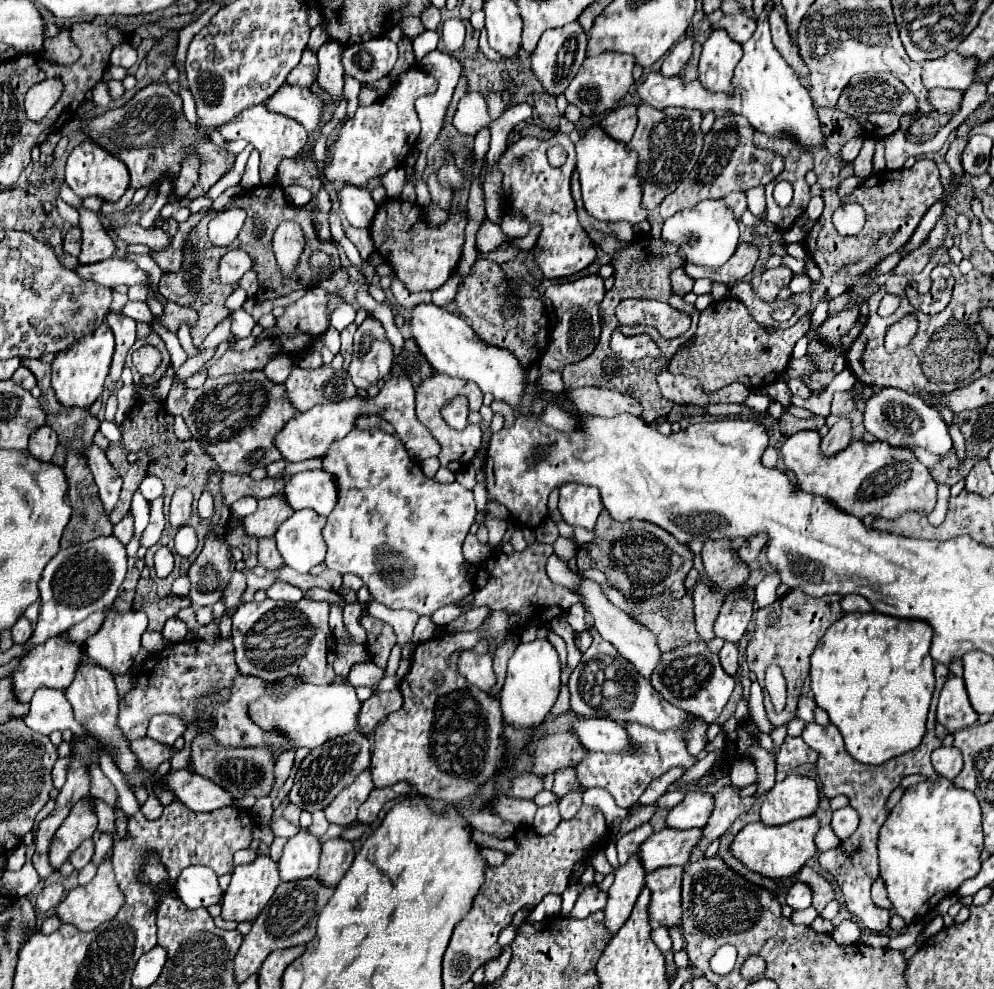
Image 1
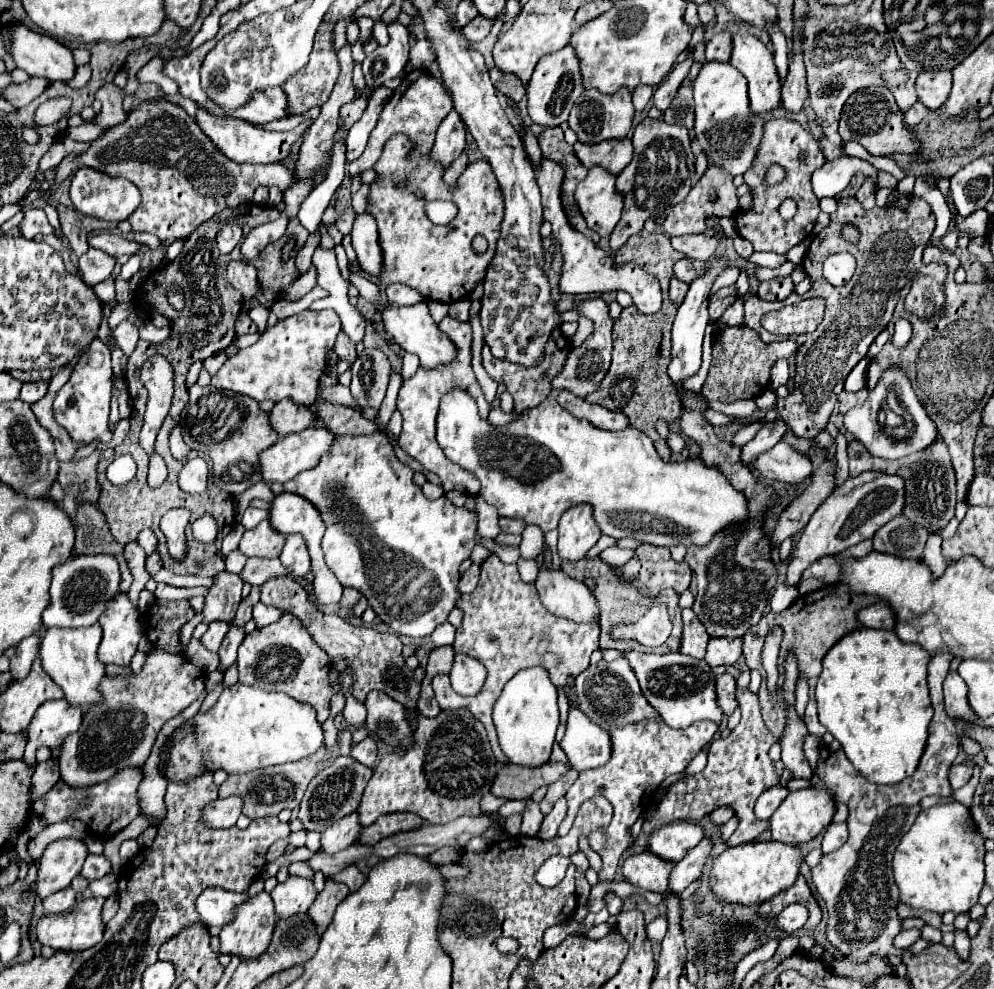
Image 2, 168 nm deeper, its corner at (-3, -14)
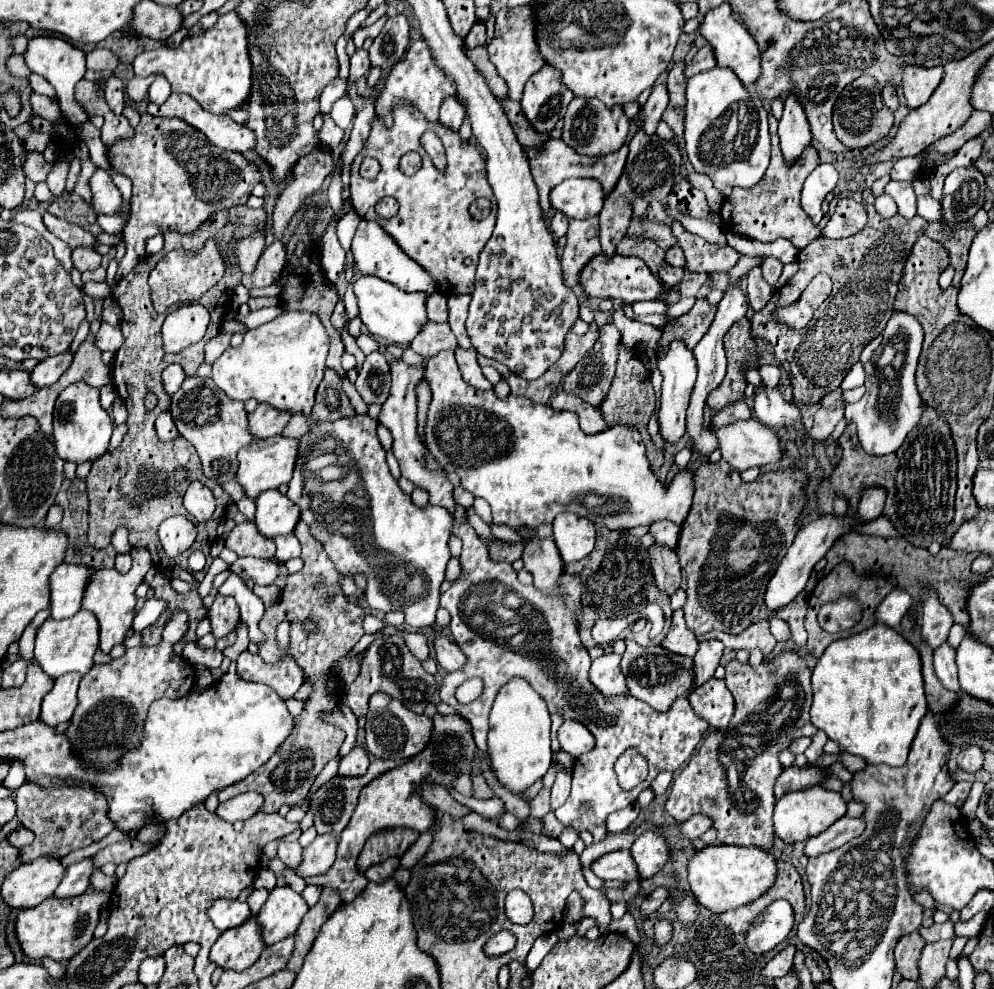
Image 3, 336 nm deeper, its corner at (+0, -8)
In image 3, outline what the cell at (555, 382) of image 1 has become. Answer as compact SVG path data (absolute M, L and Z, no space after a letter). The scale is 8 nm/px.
M457 348L455 350L455 360L459 364L459 370L463 374L463 380L467 380L471 386L481 388L481 390L491 390L493 384L483 376L479 364L477 364L477 352L473 352L473 348Z

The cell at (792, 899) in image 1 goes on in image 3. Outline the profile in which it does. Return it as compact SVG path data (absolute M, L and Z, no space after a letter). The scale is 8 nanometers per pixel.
M775 900L765 908L745 934L745 944L755 954L765 954L781 944L793 928L793 910L787 900Z

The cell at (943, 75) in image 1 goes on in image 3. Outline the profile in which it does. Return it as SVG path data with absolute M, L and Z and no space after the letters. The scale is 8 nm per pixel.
M905 66L903 68L903 96L907 108L917 108L925 104L931 92L943 80L943 68L919 68L919 66Z

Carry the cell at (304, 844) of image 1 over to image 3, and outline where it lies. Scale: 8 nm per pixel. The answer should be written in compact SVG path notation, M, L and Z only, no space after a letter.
M275 888L269 894L269 900L257 914L257 922L261 926L261 938L265 946L273 946L287 936L295 934L303 916L307 914L307 904L301 894L293 892L293 888Z

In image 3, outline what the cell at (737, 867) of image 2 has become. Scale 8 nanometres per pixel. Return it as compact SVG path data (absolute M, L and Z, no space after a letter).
M705 846L697 854L693 854L687 872L689 872L689 886L697 902L715 914L721 914L763 896L775 882L777 864L775 858L761 848Z

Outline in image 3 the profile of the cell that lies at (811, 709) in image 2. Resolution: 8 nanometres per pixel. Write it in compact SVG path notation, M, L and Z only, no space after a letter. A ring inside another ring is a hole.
M783 650L767 664L757 668L731 660L725 670L727 688L735 698L735 714L729 728L725 732L711 732L703 740L699 752L691 756L691 762L685 764L675 780L675 786L671 786L665 810L679 822L691 818L693 814L709 816L713 820L713 828L717 830L717 844L757 846L761 850L771 850L775 838L773 808L777 804L773 784L783 772L779 752L785 750L793 738L813 736L817 730L809 720L811 670L795 650ZM773 700L777 704L775 714L771 714ZM737 752L741 752L741 756L737 756ZM735 758L739 764L739 782L729 784L729 778L735 778L731 776L729 760L733 762Z

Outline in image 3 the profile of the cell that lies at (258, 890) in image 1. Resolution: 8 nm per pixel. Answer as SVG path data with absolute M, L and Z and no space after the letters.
M251 916L251 920L247 920L243 926L225 930L217 938L209 952L209 960L223 970L243 972L253 962L257 962L263 948L265 944L261 938L261 928L255 916Z

